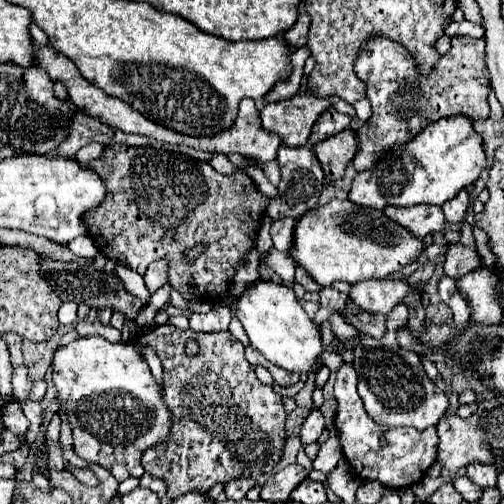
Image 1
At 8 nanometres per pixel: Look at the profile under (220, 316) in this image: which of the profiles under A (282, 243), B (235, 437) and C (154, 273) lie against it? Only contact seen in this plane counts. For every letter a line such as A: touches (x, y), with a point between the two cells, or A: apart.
A: apart
B: touches (207, 332)
C: apart

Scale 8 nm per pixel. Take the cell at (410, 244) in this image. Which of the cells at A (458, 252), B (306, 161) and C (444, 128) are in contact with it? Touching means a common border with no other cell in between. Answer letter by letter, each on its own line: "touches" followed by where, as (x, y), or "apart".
A: apart
B: touches (306, 212)
C: touches (364, 205)

